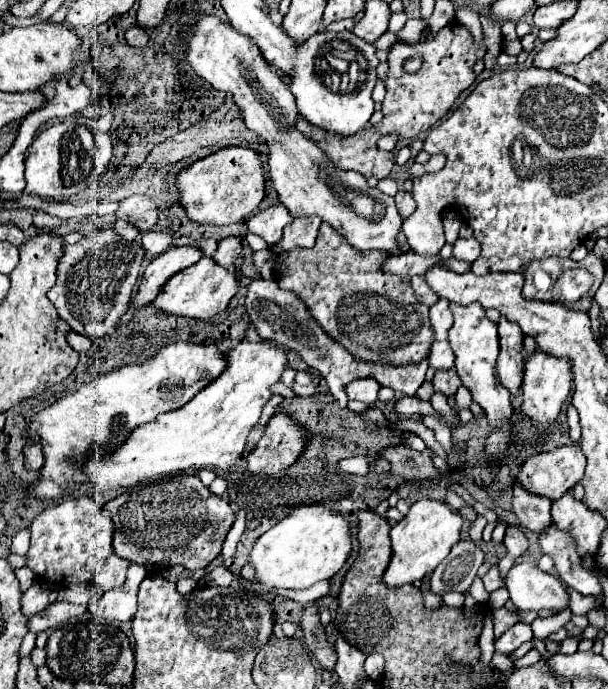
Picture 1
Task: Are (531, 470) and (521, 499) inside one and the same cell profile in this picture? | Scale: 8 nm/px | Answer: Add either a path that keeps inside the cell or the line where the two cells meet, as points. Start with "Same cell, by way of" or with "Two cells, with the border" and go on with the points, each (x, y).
Two cells, with the border (515, 482), (518, 483), (520, 486), (525, 487), (525, 489), (529, 490), (532, 494), (544, 498), (549, 498), (550, 500), (552, 500), (553, 503)

